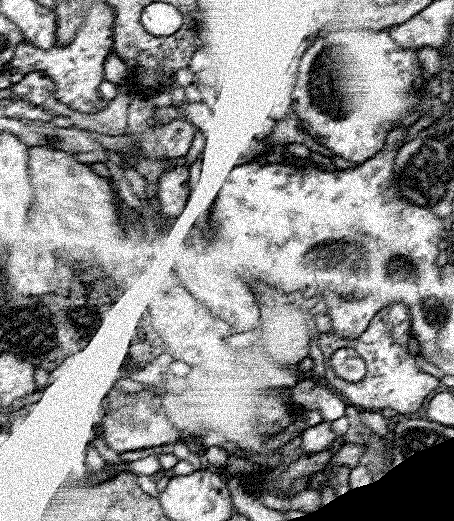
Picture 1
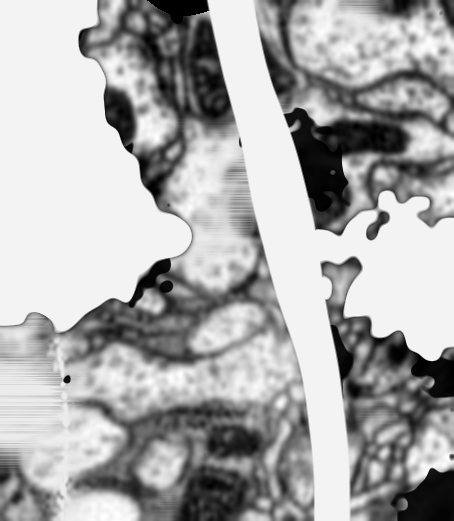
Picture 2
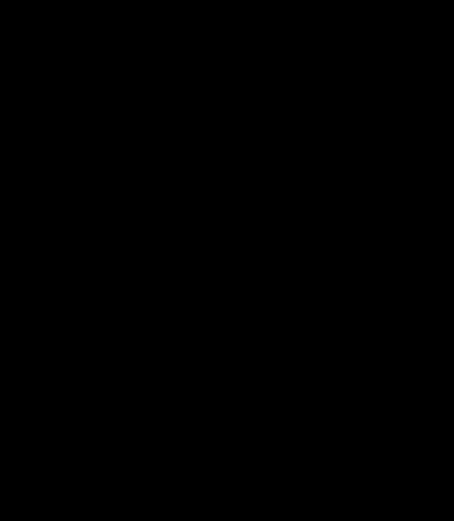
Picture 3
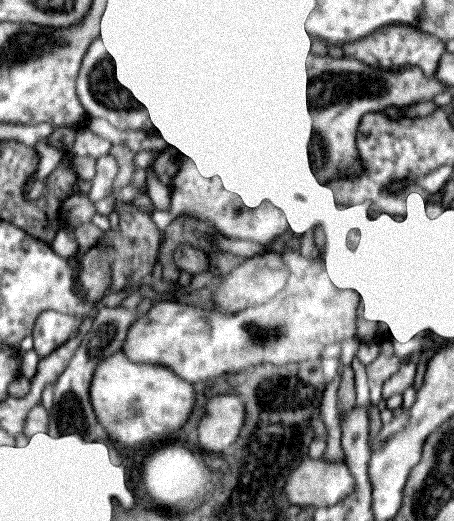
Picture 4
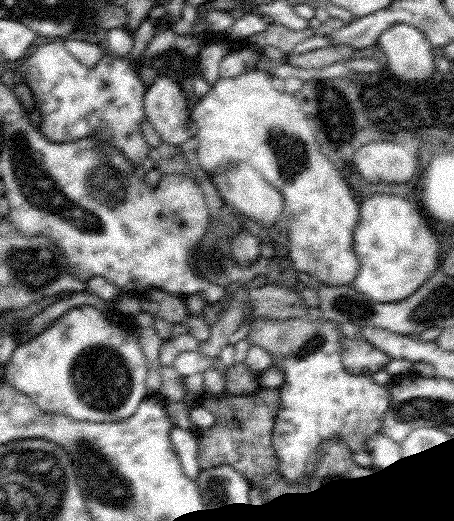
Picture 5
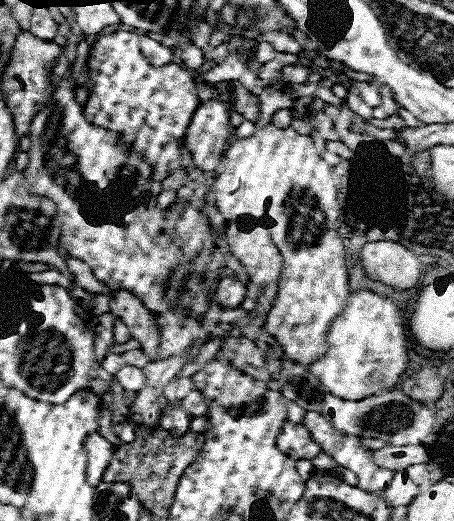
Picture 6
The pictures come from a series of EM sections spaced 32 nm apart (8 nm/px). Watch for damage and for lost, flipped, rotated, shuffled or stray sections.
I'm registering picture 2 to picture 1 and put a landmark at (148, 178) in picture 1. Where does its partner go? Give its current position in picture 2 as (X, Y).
(123, 310)

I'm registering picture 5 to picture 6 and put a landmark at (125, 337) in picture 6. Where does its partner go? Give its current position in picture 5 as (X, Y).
(167, 327)

